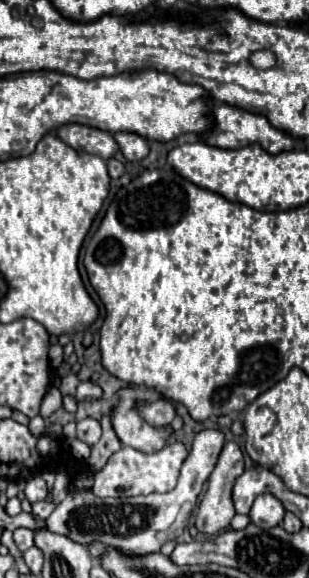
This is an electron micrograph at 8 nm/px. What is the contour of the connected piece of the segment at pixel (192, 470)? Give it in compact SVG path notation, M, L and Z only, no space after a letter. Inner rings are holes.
M201 431L197 437L195 437L195 443L193 443L193 449L189 453L189 457L185 459L183 467L181 467L181 475L179 475L179 483L173 491L169 493L151 493L151 495L145 495L145 497L123 497L123 499L99 499L95 497L91 491L87 493L69 493L57 507L55 511L51 513L49 519L45 519L47 523L47 529L53 531L53 533L61 533L61 535L67 535L71 537L73 541L81 543L81 545L87 545L91 541L103 541L107 545L113 545L113 547L119 547L123 553L127 555L147 555L147 553L155 553L159 551L167 541L179 537L187 523L189 523L189 517L197 505L197 499L199 499L199 493L203 489L203 483L207 481L207 477L211 475L211 471L215 469L215 463L217 463L217 457L223 449L223 433L219 431Z

